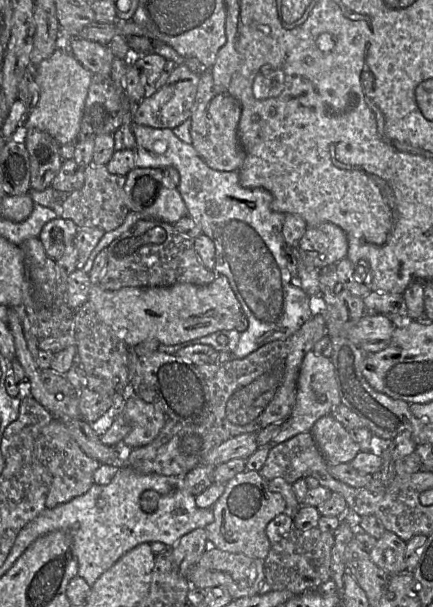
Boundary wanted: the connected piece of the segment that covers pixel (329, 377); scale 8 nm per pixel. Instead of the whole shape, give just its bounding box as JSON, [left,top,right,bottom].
[270,350,341,444]

